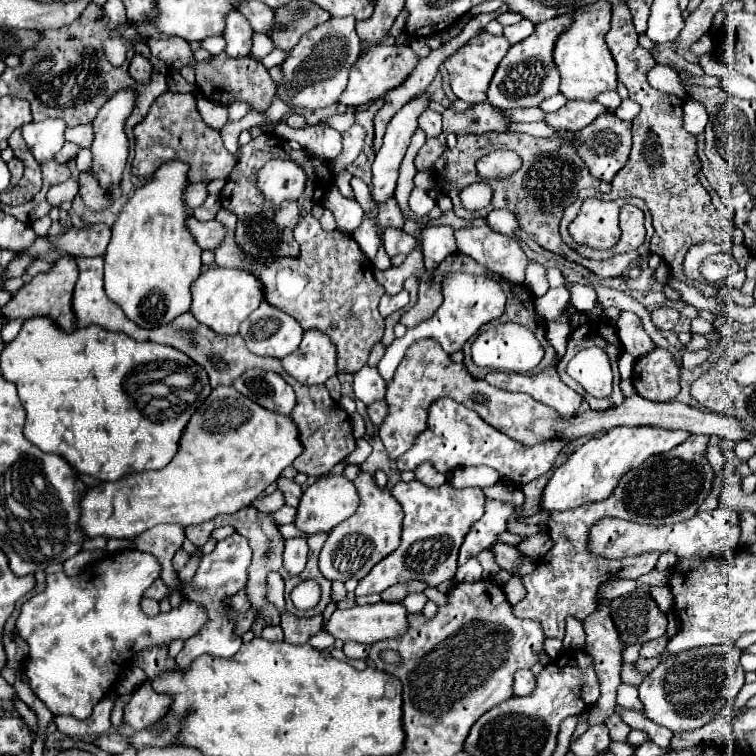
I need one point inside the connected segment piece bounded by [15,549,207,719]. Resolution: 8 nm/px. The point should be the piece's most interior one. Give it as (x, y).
(81, 631)

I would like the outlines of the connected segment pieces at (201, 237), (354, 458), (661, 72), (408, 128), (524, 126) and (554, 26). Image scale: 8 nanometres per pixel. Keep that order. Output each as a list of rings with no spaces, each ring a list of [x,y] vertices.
[[[189,217],[189,229],[191,229],[195,241],[199,243],[199,247],[201,249],[211,249],[211,251],[215,251],[227,235],[227,227],[217,219],[201,223],[195,217]]]
[[[359,439],[359,445],[355,447],[355,451],[345,459],[347,463],[363,463],[367,459],[367,455],[371,453],[371,447],[365,439]]]
[[[656,64],[648,73],[647,79],[649,84],[657,90],[674,94],[681,99],[687,96],[678,73],[668,66]]]
[[[415,97],[413,101],[409,101],[407,105],[403,105],[395,115],[393,119],[389,121],[387,125],[387,131],[385,131],[385,137],[383,137],[383,145],[373,161],[373,181],[371,181],[371,199],[377,207],[381,207],[381,203],[385,203],[387,199],[393,197],[395,193],[395,181],[397,181],[397,175],[399,175],[399,165],[405,157],[405,151],[409,147],[409,141],[411,141],[411,135],[413,131],[417,129],[417,117],[427,109],[429,101],[425,97]]]
[[[544,122],[534,123],[512,123],[506,133],[527,133],[538,138],[551,137],[556,130],[546,125]]]
[[[573,13],[549,19],[539,23],[535,33],[509,49],[509,53],[499,63],[491,85],[487,89],[487,101],[499,109],[521,109],[521,107],[539,107],[547,97],[553,97],[559,91],[559,69],[553,61],[553,51],[559,35],[575,21]]]

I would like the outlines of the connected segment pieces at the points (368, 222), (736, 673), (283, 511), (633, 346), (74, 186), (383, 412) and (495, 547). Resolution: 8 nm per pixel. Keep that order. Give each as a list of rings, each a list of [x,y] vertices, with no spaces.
[[[363,215],[361,225],[351,233],[351,237],[359,243],[361,251],[373,261],[375,255],[377,255],[377,249],[381,247],[381,239],[379,239],[379,235],[377,235],[375,219],[369,217],[369,215]]]
[[[731,645],[695,647],[659,663],[659,667],[653,669],[639,685],[643,713],[651,721],[667,727],[673,735],[693,731],[711,723],[727,705],[727,701],[733,701],[737,697],[745,683],[745,671],[739,663],[739,655],[741,649]]]
[[[285,505],[285,507],[281,507],[277,513],[273,513],[273,517],[279,521],[279,525],[281,525],[281,523],[293,523],[293,521],[295,521],[295,513],[297,513],[297,509]]]
[[[623,311],[619,315],[617,321],[617,333],[623,341],[623,349],[633,355],[633,357],[643,357],[647,355],[651,349],[655,349],[655,343],[651,341],[651,337],[643,331],[641,321],[635,313],[627,313]]]
[[[68,179],[61,185],[55,185],[47,191],[47,201],[53,207],[59,207],[65,201],[73,201],[73,197],[78,193],[80,183],[75,179]]]
[[[381,399],[381,401],[375,401],[375,403],[367,405],[367,415],[369,415],[369,419],[371,419],[371,423],[373,423],[375,427],[381,427],[381,423],[385,421],[385,417],[389,415],[389,405],[387,405],[387,401]]]
[[[493,543],[491,549],[493,555],[495,555],[495,561],[497,565],[501,565],[501,569],[507,569],[507,571],[513,571],[513,565],[519,557],[519,551],[507,543]]]

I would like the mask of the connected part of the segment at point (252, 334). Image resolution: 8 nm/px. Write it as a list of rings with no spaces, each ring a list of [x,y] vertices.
[[[265,301],[241,325],[241,337],[255,355],[283,359],[293,353],[303,337],[303,329],[295,317],[267,305]]]

